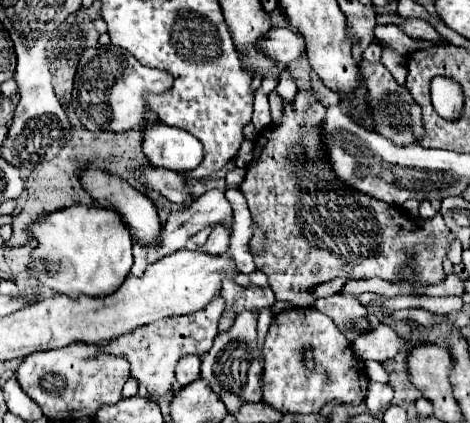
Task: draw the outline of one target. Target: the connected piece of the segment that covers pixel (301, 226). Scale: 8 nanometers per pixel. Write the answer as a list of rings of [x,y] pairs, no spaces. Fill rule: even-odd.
[[[299,89],[293,103],[283,103],[283,117],[279,119],[279,123],[273,123],[271,127],[259,133],[253,149],[253,161],[251,165],[247,165],[247,175],[239,185],[239,191],[245,195],[249,203],[253,221],[265,235],[263,249],[249,249],[249,253],[253,255],[255,267],[269,277],[269,285],[277,301],[287,301],[295,307],[309,305],[309,289],[325,283],[325,275],[351,279],[381,277],[385,281],[399,283],[397,273],[405,263],[409,263],[417,273],[409,281],[423,285],[441,283],[445,279],[441,263],[447,257],[449,249],[449,243],[445,239],[449,235],[449,229],[443,217],[437,213],[433,219],[423,221],[423,227],[419,227],[413,223],[409,215],[395,211],[395,207],[385,205],[383,201],[377,201],[365,193],[357,193],[357,189],[349,189],[349,185],[339,181],[325,161],[327,147],[323,143],[321,133],[325,105],[311,97],[313,91]],[[423,235],[433,235],[435,243],[431,247],[427,247],[427,243],[421,245]]]

